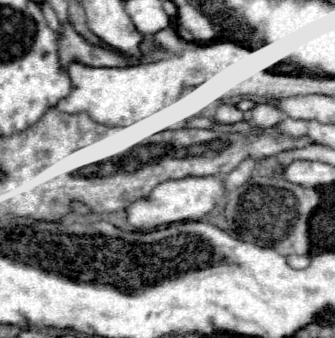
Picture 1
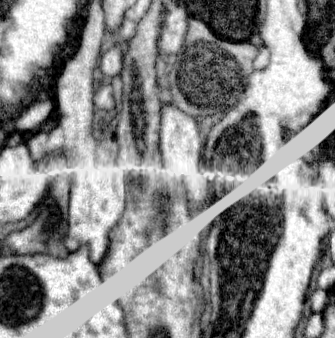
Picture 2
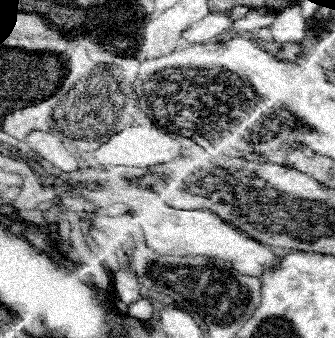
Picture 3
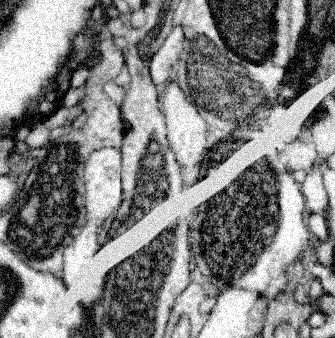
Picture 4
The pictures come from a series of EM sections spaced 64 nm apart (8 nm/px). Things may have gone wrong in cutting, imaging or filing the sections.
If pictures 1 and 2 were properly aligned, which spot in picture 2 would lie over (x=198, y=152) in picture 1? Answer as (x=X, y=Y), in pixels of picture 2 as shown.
(x=139, y=134)

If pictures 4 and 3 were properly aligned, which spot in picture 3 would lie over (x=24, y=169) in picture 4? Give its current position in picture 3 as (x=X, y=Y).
(x=161, y=306)

